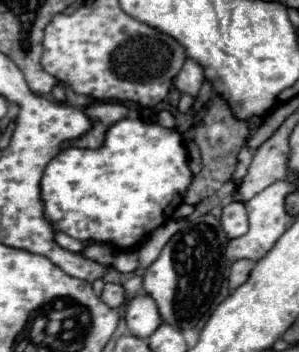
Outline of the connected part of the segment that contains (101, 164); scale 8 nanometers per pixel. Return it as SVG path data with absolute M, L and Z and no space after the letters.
M127 116L109 126L103 146L95 150L67 148L47 164L41 178L43 214L55 232L65 232L81 242L91 240L97 244L111 244L117 250L127 250L143 244L155 228L171 220L191 182L193 174L187 164L183 136L173 128L159 126L155 120Z

